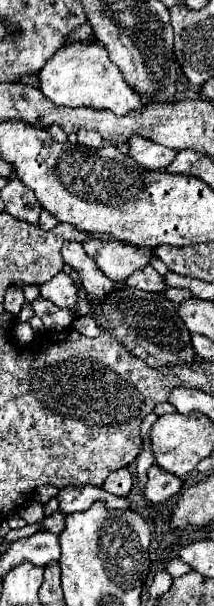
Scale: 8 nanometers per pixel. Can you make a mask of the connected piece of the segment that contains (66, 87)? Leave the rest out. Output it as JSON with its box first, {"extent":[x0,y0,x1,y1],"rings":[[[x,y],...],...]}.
{"extent":[41,45,145,115],"rings":[[[65,45],[61,47],[41,69],[41,93],[55,105],[65,107],[89,107],[89,109],[111,109],[115,115],[127,115],[131,111],[145,109],[141,95],[125,85],[125,79],[117,65],[109,61],[105,47],[93,45]]]}

